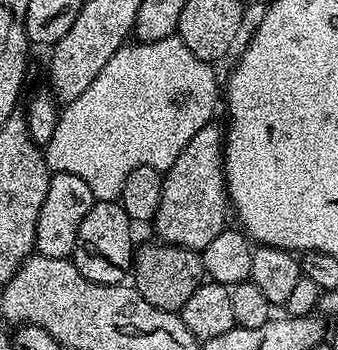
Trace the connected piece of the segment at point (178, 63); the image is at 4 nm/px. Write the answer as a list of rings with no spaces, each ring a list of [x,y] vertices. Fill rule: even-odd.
[[[179,35],[157,41],[125,43],[98,71],[98,79],[72,102],[59,110],[48,144],[43,146],[44,158],[52,173],[78,175],[86,182],[96,201],[119,201],[122,183],[134,167],[154,167],[167,171],[178,159],[182,147],[213,120],[212,108],[218,105],[216,73],[209,62],[198,59]]]

